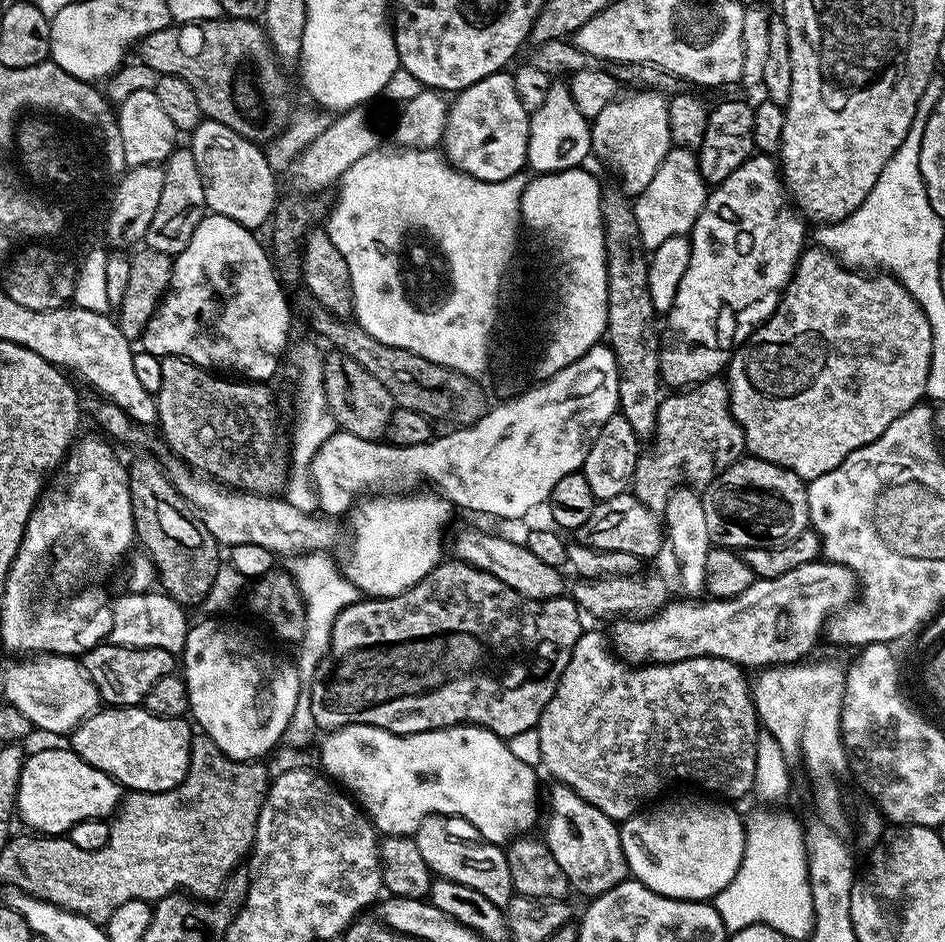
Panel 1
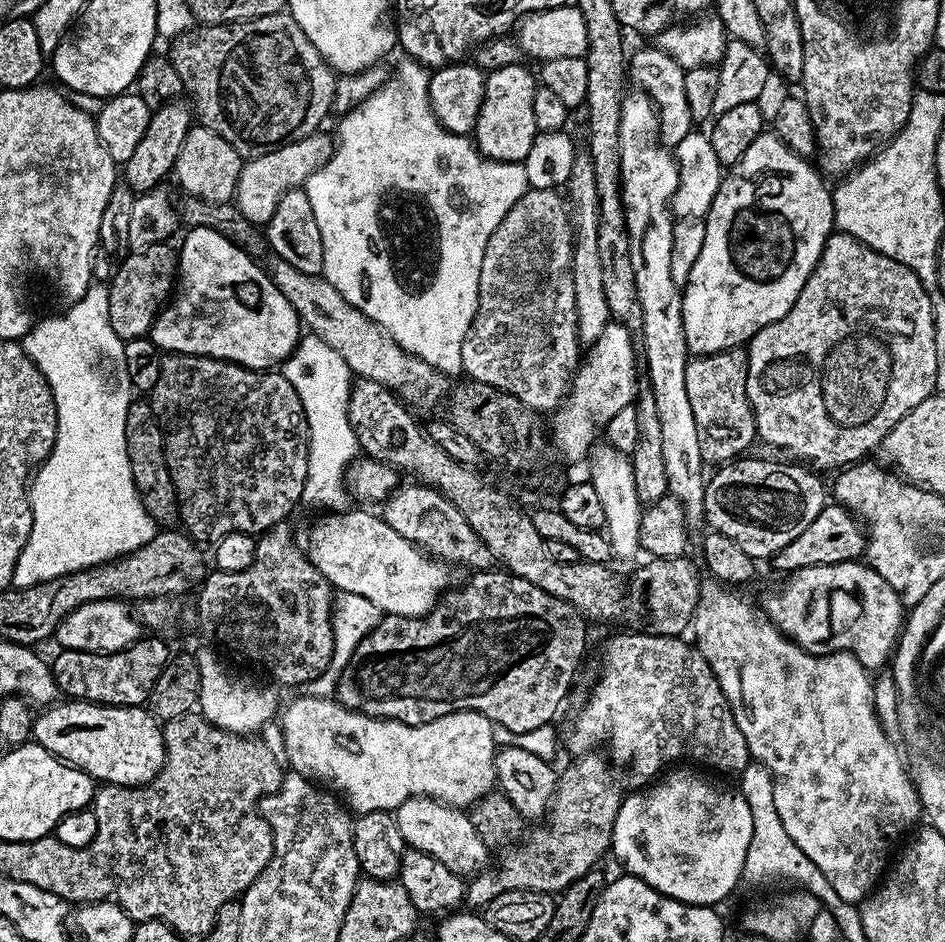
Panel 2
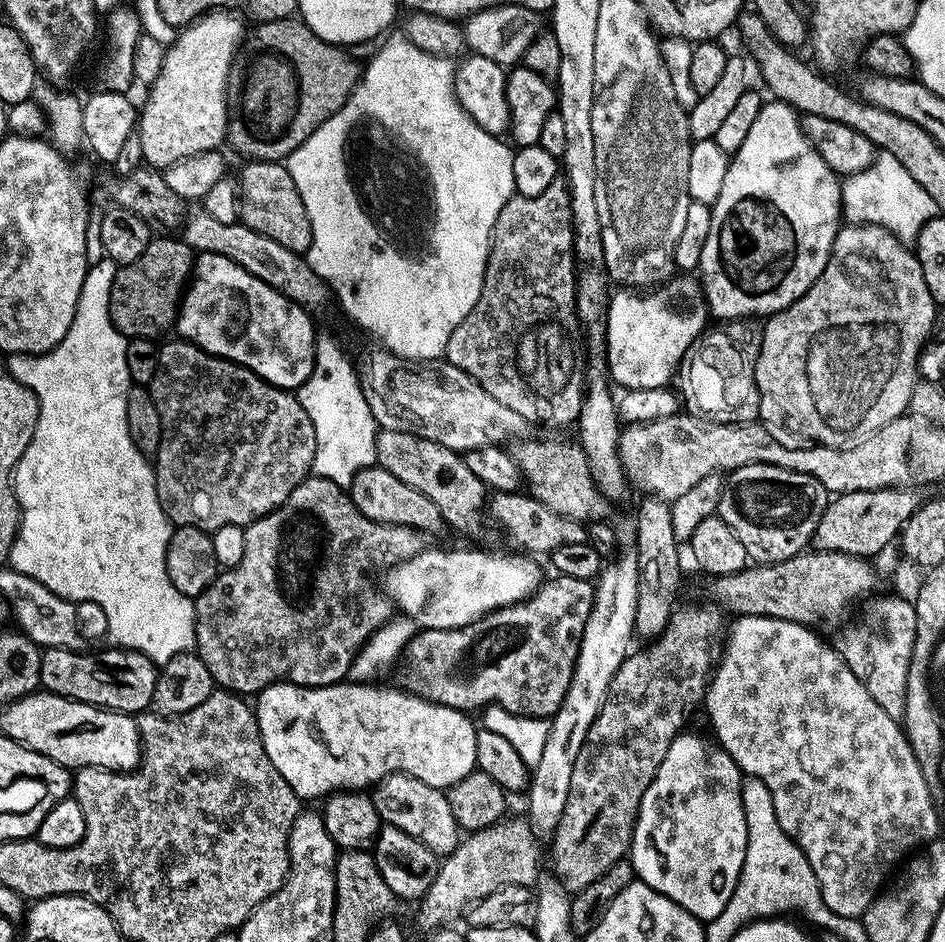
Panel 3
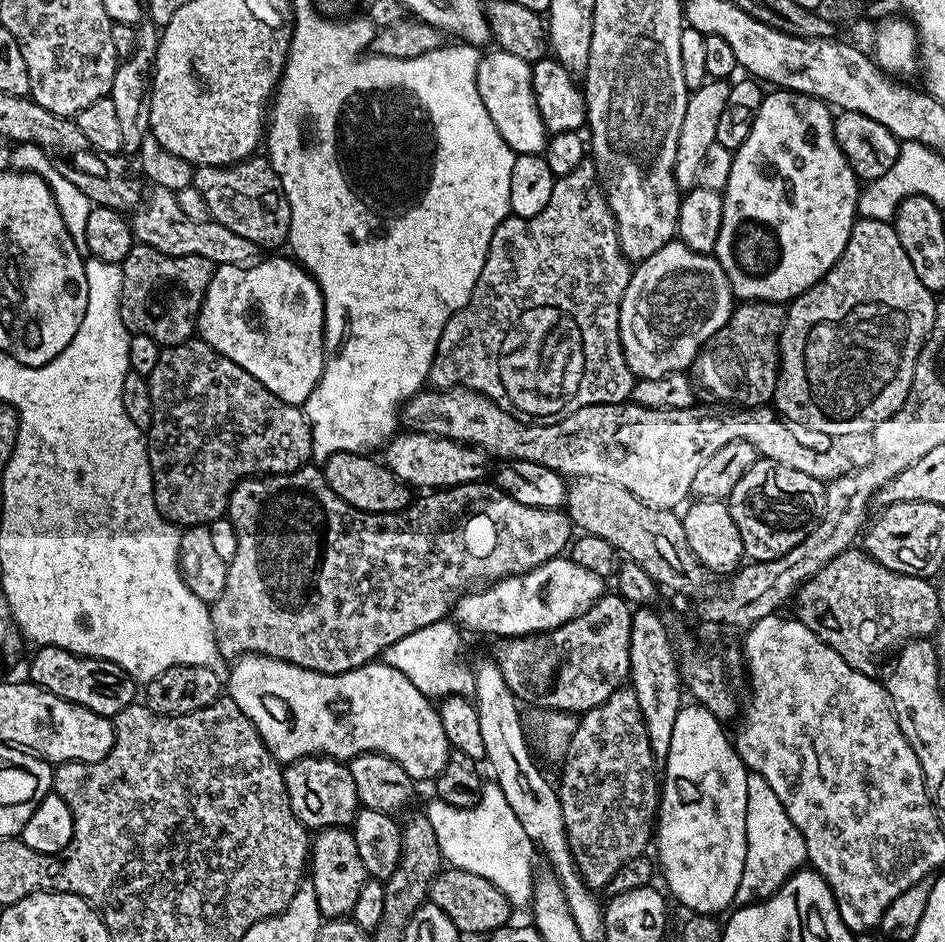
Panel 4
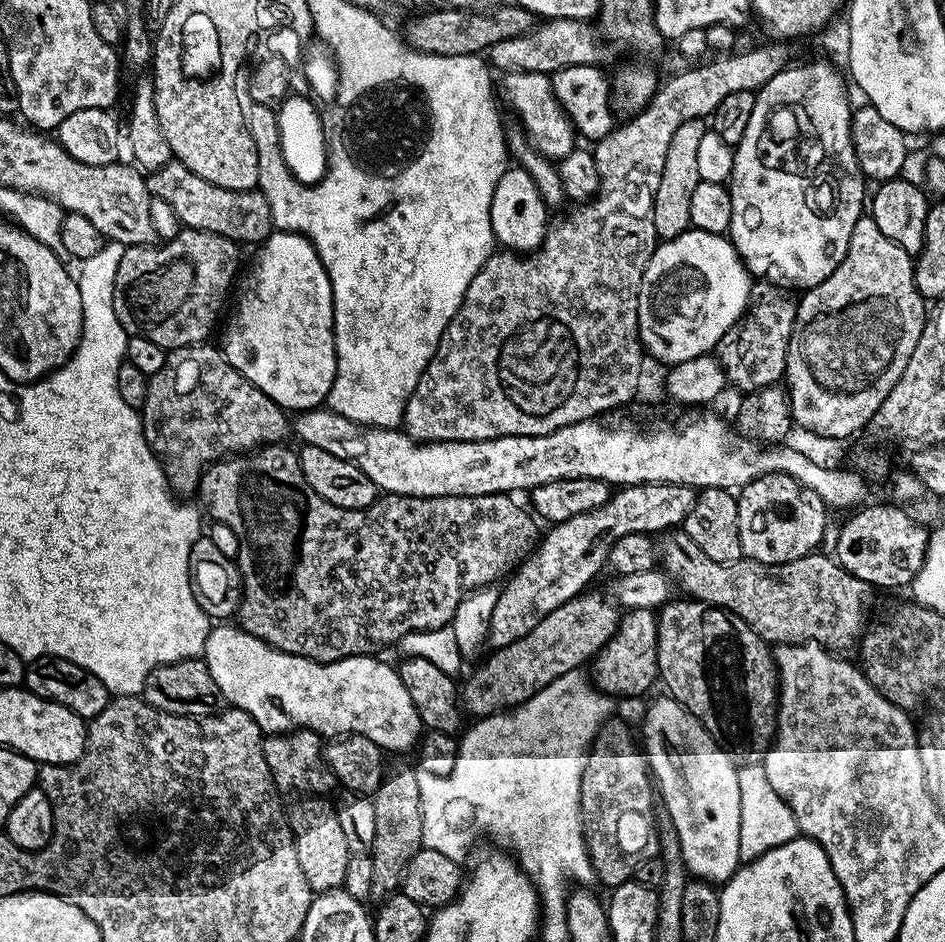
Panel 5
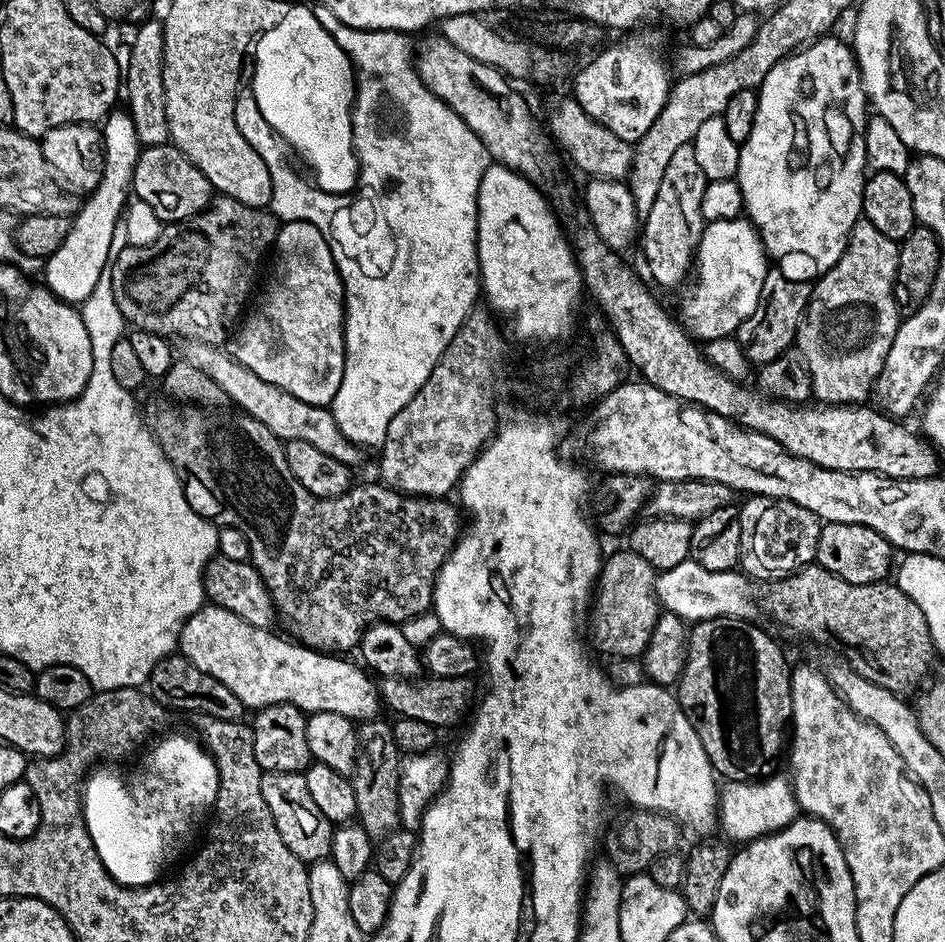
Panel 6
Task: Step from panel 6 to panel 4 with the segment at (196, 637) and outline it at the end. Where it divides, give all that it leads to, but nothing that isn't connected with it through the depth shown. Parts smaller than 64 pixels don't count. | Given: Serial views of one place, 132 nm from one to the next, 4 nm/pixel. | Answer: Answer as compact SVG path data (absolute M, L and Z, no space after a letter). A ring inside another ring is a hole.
M249 654L231 665L232 673L226 676L227 695L250 718L262 742L281 765L304 756L330 756L341 762L351 762L363 752L381 752L397 760L413 781L435 781L436 775L448 765L450 745L446 730L442 728L437 705L423 696L405 674L383 662L363 664L337 676L322 674L294 666L290 662L272 660L268 656Z

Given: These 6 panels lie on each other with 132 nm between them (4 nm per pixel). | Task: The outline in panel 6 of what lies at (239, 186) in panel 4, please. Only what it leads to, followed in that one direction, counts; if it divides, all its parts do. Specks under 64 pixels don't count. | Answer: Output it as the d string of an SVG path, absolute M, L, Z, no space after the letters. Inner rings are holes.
M171 142L150 146L141 151L132 175L132 192L135 199L149 204L153 208L154 214L158 214L158 218L162 222L190 220L204 211L214 199L214 189L212 183L206 178L206 174L202 174L202 170L198 170L198 166L194 166L194 162L190 162L190 158L186 158L182 154L182 150L178 150Z

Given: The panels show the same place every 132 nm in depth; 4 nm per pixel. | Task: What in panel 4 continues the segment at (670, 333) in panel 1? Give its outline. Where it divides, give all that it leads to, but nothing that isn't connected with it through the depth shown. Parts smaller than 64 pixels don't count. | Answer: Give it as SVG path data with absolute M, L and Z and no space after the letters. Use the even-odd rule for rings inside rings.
M769 91L758 110L758 118L754 118L754 126L750 126L750 134L746 138L746 142L742 142L742 146L735 149L728 185L724 187L722 193L724 198L722 230L718 230L718 242L714 255L716 261L722 266L728 284L732 287L732 295L737 301L775 300L777 302L791 302L808 288L814 287L819 280L823 280L824 275L833 268L837 258L842 254L842 250L852 233L852 225L858 219L858 201L862 188L850 166L850 162L846 162L842 150L838 150L838 142L834 138L834 126L832 125L833 115L833 109L823 100L816 100L812 96L803 96L800 92Z

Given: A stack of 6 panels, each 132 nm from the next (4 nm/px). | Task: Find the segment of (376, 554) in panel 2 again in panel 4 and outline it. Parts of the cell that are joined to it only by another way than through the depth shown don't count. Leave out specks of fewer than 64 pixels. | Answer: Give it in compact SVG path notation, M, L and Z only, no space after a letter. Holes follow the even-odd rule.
M561 554L545 564L539 564L537 568L531 568L529 572L519 572L516 576L507 576L505 580L489 583L479 590L463 593L454 605L454 620L461 629L469 628L472 632L489 632L492 636L500 636L499 638L527 638L533 634L551 632L552 629L570 622L575 616L582 615L590 605L596 603L599 596L605 595L604 584L605 581L598 574L582 570L582 566Z

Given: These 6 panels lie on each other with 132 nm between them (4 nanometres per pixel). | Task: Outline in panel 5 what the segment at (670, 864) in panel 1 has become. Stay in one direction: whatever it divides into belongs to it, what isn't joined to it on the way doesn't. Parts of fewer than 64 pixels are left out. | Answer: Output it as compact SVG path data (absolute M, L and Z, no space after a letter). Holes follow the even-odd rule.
M663 699L654 701L644 716L642 751L654 777L655 787L659 795L660 792L664 795L663 803L678 821L684 861L690 866L694 865L695 879L723 886L742 863L738 846L738 830L742 822L742 802L738 795L736 773L738 764L677 700Z

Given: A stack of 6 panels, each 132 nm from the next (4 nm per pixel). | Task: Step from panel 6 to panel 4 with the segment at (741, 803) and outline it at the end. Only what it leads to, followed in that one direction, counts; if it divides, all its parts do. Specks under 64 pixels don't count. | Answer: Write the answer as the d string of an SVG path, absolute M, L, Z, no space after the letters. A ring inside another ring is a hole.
M749 772L746 778L746 862L742 870L742 882L736 891L734 901L736 908L745 908L747 904L754 904L766 900L778 891L795 872L805 867L808 859L804 835L790 822L782 802L778 802L778 794L770 790L770 782L762 778L762 774Z

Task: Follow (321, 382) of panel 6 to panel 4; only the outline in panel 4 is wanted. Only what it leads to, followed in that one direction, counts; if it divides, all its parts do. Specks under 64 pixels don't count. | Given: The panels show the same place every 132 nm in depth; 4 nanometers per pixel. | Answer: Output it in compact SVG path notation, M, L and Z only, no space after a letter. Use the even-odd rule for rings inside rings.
M272 254L269 260L264 260L264 258L257 259L255 264L251 264L249 268L243 268L242 266L226 266L225 264L219 265L213 271L210 276L210 286L206 288L206 298L202 302L202 306L200 307L200 318L198 321L198 336L199 339L205 340L208 345L211 346L216 352L221 352L226 358L230 358L230 362L234 362L238 366L242 366L242 370L246 370L252 377L254 377L258 382L262 382L262 386L266 386L266 390L270 390L274 395L278 398L282 398L285 400L287 404L294 404L297 406L302 406L308 399L310 398L310 394L314 390L314 386L317 382L319 382L321 376L324 375L324 365L326 363L326 325L324 322L324 295L320 293L320 285L316 283L316 279L312 277L311 274L306 271L295 259L287 258L288 260L283 260L282 257L276 256L280 254Z

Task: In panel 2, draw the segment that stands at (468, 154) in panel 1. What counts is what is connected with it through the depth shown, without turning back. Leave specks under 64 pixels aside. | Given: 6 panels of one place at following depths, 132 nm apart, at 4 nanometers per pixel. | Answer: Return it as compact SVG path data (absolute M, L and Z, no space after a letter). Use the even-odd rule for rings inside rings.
M523 63L502 66L487 73L484 81L484 101L474 129L474 143L483 156L518 164L530 154L538 129L534 122L534 94L538 87L537 77Z

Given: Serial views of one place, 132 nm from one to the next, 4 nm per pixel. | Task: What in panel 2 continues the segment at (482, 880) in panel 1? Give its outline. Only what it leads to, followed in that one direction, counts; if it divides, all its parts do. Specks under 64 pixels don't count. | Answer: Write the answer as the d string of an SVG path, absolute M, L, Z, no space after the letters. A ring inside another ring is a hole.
M411 796L402 806L394 809L396 825L402 830L402 838L408 848L422 850L430 858L438 858L461 878L472 878L489 867L490 849L484 845L471 815L465 809L452 808L441 800L432 800L428 796Z

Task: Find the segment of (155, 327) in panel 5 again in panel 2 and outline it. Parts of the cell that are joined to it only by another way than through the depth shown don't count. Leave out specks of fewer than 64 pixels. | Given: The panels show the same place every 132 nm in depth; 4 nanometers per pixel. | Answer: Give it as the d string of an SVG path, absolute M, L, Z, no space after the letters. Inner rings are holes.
M165 242L129 253L113 271L108 293L110 326L121 341L147 337L151 333L152 323L160 314L160 309L173 295L174 285L178 280L178 254L172 246Z

